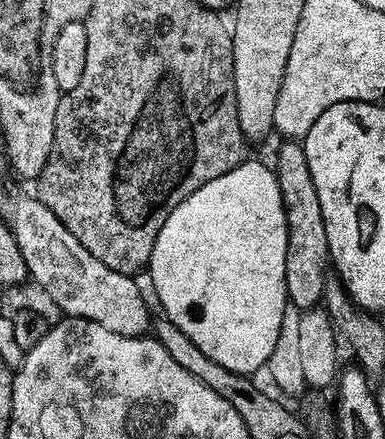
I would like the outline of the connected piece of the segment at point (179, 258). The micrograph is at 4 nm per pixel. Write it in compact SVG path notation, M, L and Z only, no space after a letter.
M251 158L245 159L228 172L188 193L177 204L180 205L165 218L164 225L162 220L157 227L146 265L146 273L148 272L149 278L152 279L152 288L156 291L156 300L160 303L161 310L164 311L161 313L167 320L174 322L174 326L178 326L178 330L182 330L182 334L186 334L186 338L190 338L190 342L194 342L194 346L198 346L198 350L202 350L202 354L206 354L206 358L210 358L210 362L218 362L218 366L226 366L226 370L241 374L253 374L252 372L258 371L259 368L261 371L268 363L268 355L272 353L274 337L277 335L276 324L280 324L284 320L284 304L286 308L284 258L288 230L284 219L284 210L280 203L280 190L276 186L273 169L267 163L259 164L258 161L251 160Z

